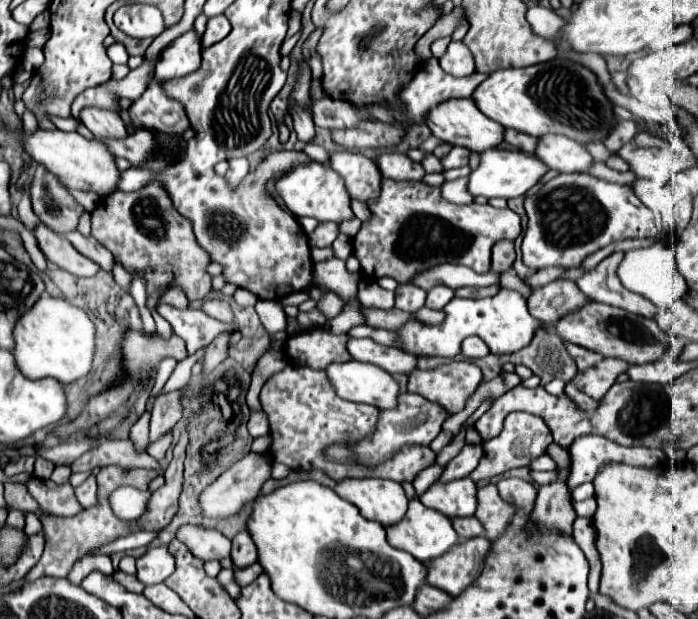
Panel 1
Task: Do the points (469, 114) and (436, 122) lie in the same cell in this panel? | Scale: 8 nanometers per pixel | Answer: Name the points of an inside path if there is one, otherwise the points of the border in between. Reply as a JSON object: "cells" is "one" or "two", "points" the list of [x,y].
{"cells":"one","points":[[453,115]]}

